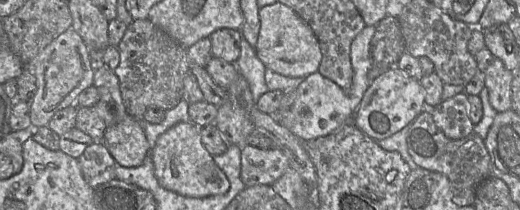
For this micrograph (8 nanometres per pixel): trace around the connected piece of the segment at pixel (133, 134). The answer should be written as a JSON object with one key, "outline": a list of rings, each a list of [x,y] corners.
{"outline":[[[128,114],[122,121],[106,127],[104,131],[102,142],[116,163],[123,167],[140,166],[149,151],[141,119]]]}

